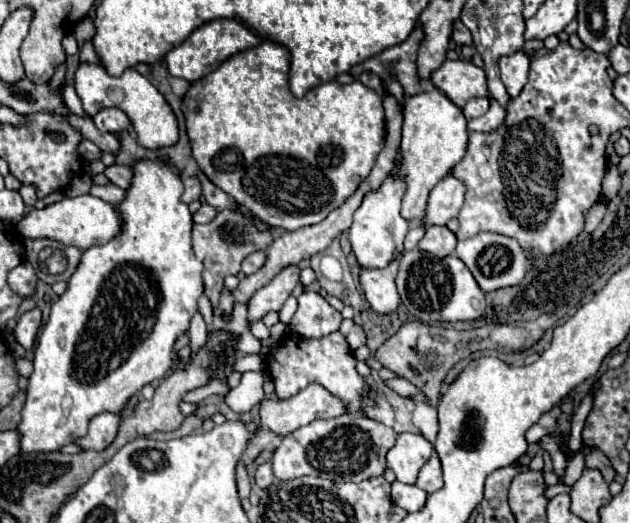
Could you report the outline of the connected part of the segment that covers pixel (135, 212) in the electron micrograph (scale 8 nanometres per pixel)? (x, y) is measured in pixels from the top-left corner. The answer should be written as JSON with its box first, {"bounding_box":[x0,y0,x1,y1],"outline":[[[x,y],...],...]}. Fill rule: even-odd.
{"bounding_box":[17,160,203,454],"outline":[[[139,160],[133,166],[133,182],[127,190],[127,198],[117,204],[123,216],[121,234],[105,246],[93,246],[83,252],[67,292],[51,306],[49,322],[37,340],[33,374],[29,376],[21,422],[17,424],[21,454],[57,452],[65,444],[77,442],[77,438],[87,434],[93,416],[125,410],[131,396],[145,384],[161,380],[171,370],[173,344],[189,330],[189,322],[197,312],[197,300],[203,294],[203,264],[191,250],[193,218],[181,202],[181,194],[183,184],[175,168],[163,166],[159,160]]]}

